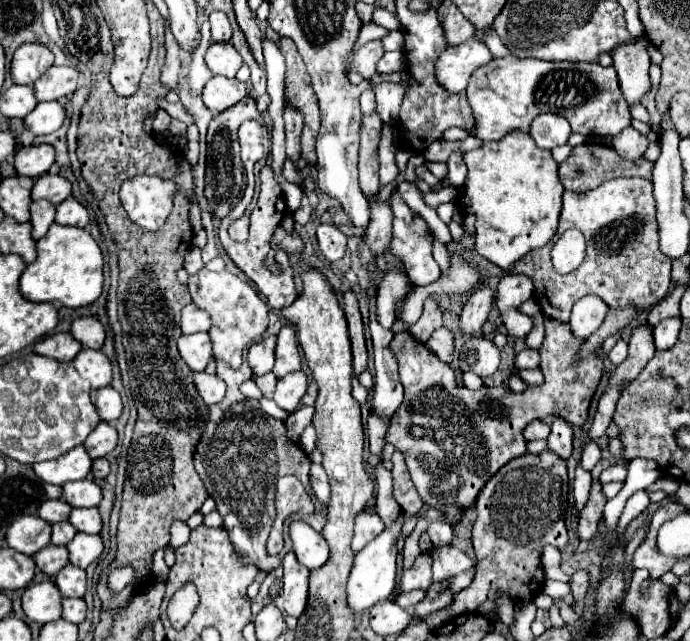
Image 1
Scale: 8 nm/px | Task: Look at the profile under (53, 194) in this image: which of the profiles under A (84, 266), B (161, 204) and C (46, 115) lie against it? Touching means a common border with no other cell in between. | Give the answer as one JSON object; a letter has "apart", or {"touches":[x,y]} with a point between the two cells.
{"A":"apart","B":"apart","C":"apart"}

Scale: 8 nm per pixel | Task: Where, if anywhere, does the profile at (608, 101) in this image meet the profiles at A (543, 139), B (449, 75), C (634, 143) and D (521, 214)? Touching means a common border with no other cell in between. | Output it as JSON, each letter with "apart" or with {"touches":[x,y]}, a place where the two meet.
{"A":{"touches":[553,113]},"B":{"touches":[474,71]},"C":{"touches":[621,130]},"D":{"touches":[507,134]}}

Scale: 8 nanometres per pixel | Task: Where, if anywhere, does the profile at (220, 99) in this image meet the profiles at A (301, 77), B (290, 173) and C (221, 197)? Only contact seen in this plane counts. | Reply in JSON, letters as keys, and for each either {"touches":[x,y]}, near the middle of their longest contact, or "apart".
{"A":"apart","B":"apart","C":{"touches":[231,106]}}

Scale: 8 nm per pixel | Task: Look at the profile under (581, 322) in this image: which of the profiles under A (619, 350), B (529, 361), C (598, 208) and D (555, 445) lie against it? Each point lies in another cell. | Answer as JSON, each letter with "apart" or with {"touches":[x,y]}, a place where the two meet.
{"A":"apart","B":"apart","C":{"touches":[586,295]},"D":"apart"}

